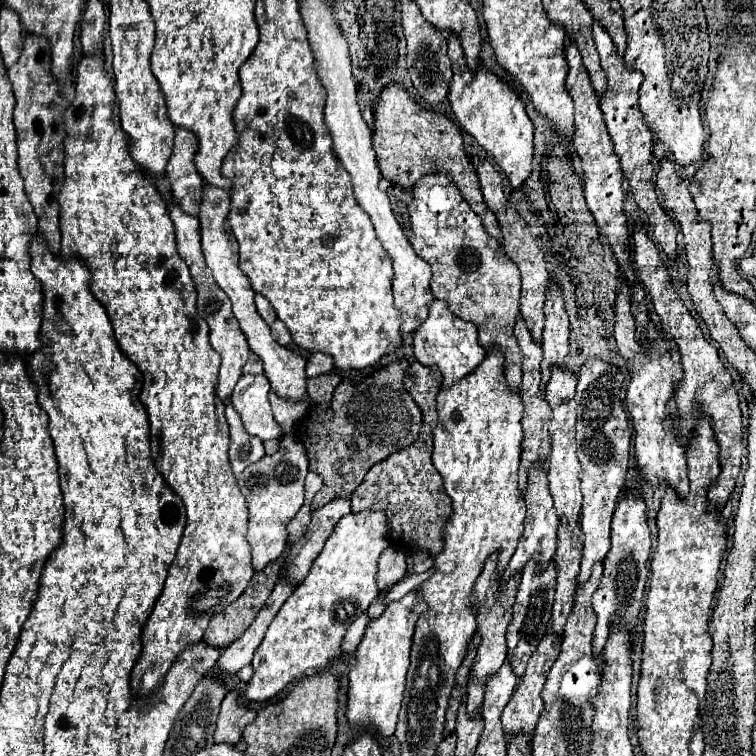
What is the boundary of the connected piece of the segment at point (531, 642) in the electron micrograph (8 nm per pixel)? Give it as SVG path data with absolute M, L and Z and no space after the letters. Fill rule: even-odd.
M550 560L544 566L544 572L536 572L536 564L524 566L522 582L518 586L518 594L516 594L516 602L514 602L514 618L512 618L512 622L508 626L508 634L506 634L508 656L510 656L512 668L514 668L518 678L524 674L524 668L528 664L530 654L536 650L538 642L546 634L546 624L550 620L554 592L556 592L556 562L554 560Z

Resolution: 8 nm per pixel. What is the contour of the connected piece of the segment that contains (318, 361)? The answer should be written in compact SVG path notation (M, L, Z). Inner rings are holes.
M316 352L316 354L312 354L312 356L308 358L306 374L308 374L310 378L312 378L312 376L320 376L320 374L328 374L328 372L332 372L332 370L334 370L334 360L332 360L332 356Z

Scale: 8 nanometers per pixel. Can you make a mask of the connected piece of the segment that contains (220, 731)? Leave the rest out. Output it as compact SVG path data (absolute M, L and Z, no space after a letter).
M232 692L226 696L220 716L218 716L218 724L216 724L216 742L228 742L228 744L238 744L242 738L242 732L246 728L248 722L252 722L254 718L254 710L246 708L240 700L238 700L238 692Z

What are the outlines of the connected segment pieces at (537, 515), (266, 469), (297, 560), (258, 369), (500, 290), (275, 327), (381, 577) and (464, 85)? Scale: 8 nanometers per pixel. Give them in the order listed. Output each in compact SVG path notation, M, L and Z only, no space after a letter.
M536 462L536 466L532 468L532 472L528 474L528 488L526 488L526 494L524 494L524 500L526 500L526 528L524 528L524 534L518 542L518 548L508 564L508 568L502 572L504 580L508 580L514 572L522 570L522 566L530 560L530 556L538 554L538 562L540 564L546 564L554 552L556 552L556 542L558 542L558 514L554 510L554 502L552 502L552 496L550 496L550 490L548 490L548 464L546 462Z
M286 434L280 440L280 450L272 456L260 458L256 464L250 464L240 474L240 490L246 496L250 522L248 522L248 542L252 546L252 564L260 572L268 562L278 560L286 548L286 526L298 514L304 502L304 478L308 474L308 456L300 440Z
M350 498L332 500L326 506L322 506L320 510L314 510L312 522L310 522L306 534L296 544L290 546L292 566L282 568L282 574L286 574L290 582L300 584L306 578L312 562L322 552L326 538L332 534L338 520L348 512L350 512Z
M250 354L250 358L248 358L248 362L244 364L242 372L244 372L244 374L262 374L262 372L264 372L262 360L260 360L256 354Z
M434 172L422 176L412 188L408 214L412 232L408 240L416 254L432 266L430 290L438 300L448 302L456 316L478 326L484 348L498 344L504 350L506 380L512 388L520 386L522 352L512 334L520 312L520 270L506 256L500 242L486 232L480 216L472 212L448 174Z
M282 320L272 322L272 338L282 346L288 346L292 342L292 336L290 336L290 332Z
M390 546L378 560L378 588L396 584L406 574L406 556L402 548Z
M456 34L448 36L448 58L452 60L452 70L454 70L448 98L458 122L468 134L476 138L476 142L488 154L492 154L494 162L510 178L512 188L520 188L522 182L532 172L532 148L534 148L534 142L532 142L534 126L524 110L520 96L496 74L492 74L490 70L482 66L478 66L476 72L470 72Z

